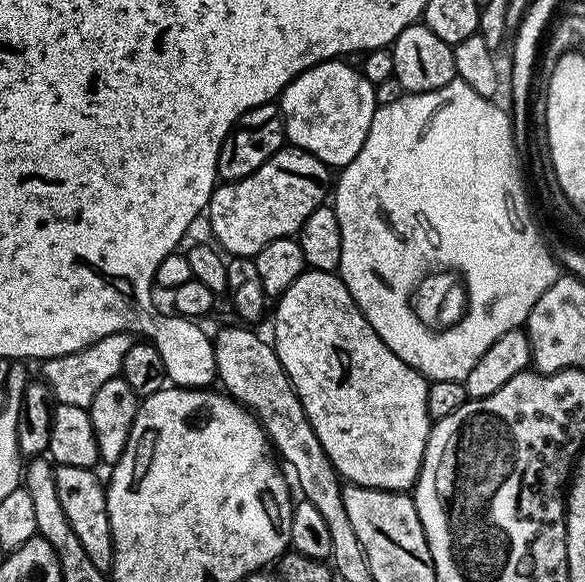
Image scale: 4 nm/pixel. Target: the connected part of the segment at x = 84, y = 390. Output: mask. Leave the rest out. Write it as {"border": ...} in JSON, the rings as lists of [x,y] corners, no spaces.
{"border":[[[125,332],[111,333],[85,349],[65,356],[46,359],[43,363],[42,379],[50,387],[52,397],[58,403],[90,409],[93,397],[102,384],[118,377],[123,370],[125,355],[137,341],[136,335]]]}

